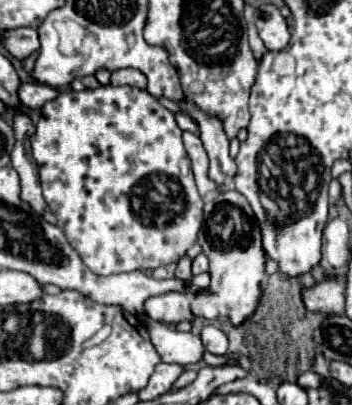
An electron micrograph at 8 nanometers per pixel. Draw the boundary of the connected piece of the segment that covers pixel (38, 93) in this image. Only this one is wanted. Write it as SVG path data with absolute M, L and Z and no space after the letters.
M22 84L20 90L18 90L18 96L20 96L20 102L28 108L42 108L44 102L52 100L56 94L60 92L71 92L72 88L68 86L65 89L54 90L46 84Z

